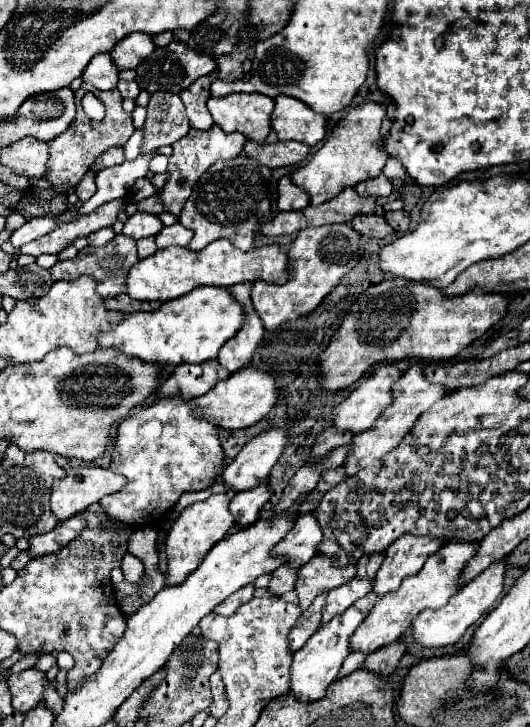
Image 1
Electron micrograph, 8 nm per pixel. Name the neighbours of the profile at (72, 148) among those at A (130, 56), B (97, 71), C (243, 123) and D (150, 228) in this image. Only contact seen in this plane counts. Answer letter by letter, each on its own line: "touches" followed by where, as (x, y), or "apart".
A: apart
B: touches (91, 85)
C: apart
D: apart

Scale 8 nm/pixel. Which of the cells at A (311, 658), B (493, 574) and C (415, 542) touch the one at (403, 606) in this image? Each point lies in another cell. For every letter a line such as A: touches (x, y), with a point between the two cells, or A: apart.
A: touches (354, 631)
B: touches (432, 608)
C: touches (415, 574)

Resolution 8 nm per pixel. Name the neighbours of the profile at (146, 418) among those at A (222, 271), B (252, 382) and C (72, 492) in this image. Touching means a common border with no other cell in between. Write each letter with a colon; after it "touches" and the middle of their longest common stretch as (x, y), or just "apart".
A: apart
B: touches (202, 418)
C: touches (120, 489)

